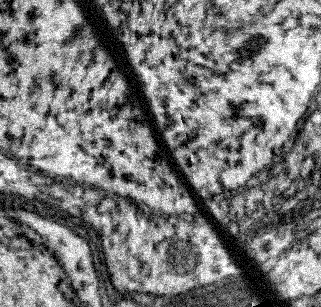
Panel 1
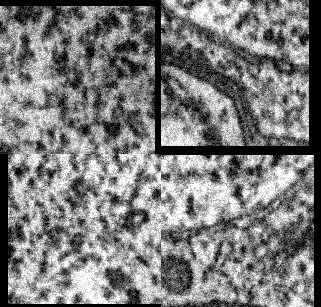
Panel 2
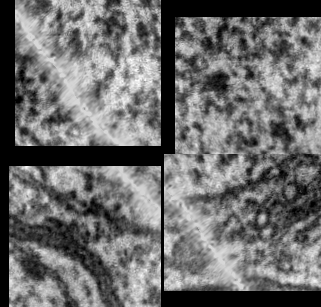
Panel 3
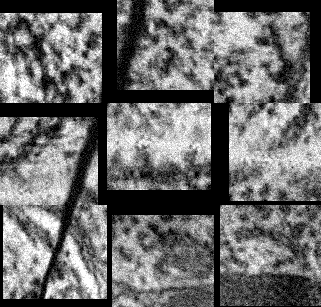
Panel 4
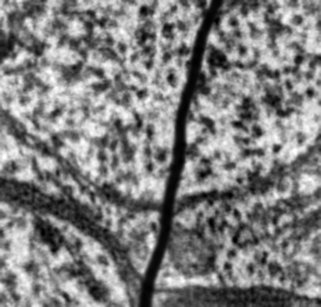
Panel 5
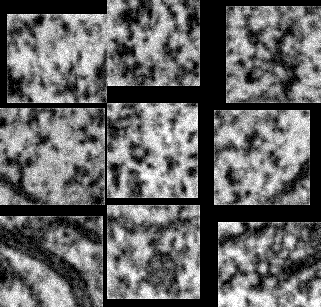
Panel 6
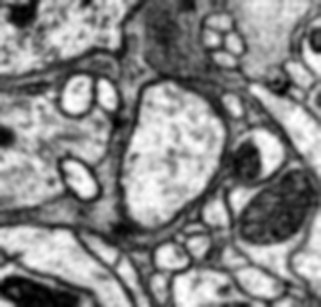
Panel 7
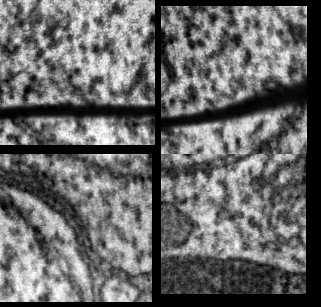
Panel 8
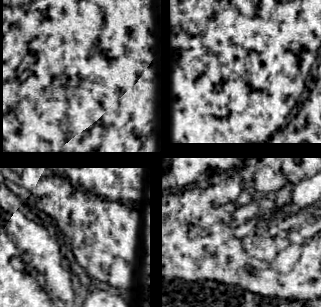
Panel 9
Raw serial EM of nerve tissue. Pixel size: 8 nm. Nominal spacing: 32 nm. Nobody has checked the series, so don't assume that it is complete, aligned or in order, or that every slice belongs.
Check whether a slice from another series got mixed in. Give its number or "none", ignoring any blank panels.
7

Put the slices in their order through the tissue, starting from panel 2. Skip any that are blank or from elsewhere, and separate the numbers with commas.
2, 1, 6, 3, 5, 9, 8, 4

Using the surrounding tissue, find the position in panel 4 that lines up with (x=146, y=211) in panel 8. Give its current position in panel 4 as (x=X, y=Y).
(x=150, y=234)

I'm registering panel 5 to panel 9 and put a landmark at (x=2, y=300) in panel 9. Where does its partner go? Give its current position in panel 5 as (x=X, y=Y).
(x=58, y=305)

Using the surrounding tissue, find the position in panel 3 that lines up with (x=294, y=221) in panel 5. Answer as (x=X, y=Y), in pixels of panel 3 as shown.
(x=287, y=209)

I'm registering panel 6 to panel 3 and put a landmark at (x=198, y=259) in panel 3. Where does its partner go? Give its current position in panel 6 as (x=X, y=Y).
(x=167, y=275)

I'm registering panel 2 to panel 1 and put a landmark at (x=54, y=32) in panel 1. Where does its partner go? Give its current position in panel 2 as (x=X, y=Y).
(x=44, y=56)

